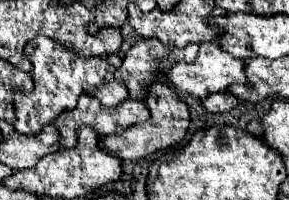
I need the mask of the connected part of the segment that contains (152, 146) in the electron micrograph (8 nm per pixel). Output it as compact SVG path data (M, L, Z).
M165 82L151 84L151 90L145 98L145 106L151 112L147 122L135 124L135 126L127 128L127 132L123 132L123 134L103 136L99 140L99 148L107 154L121 158L121 160L139 160L139 158L145 158L145 156L161 150L161 148L173 146L175 142L183 140L183 136L187 134L187 128L189 128L189 110L187 110L187 104L179 98L179 94L169 84L165 84Z

